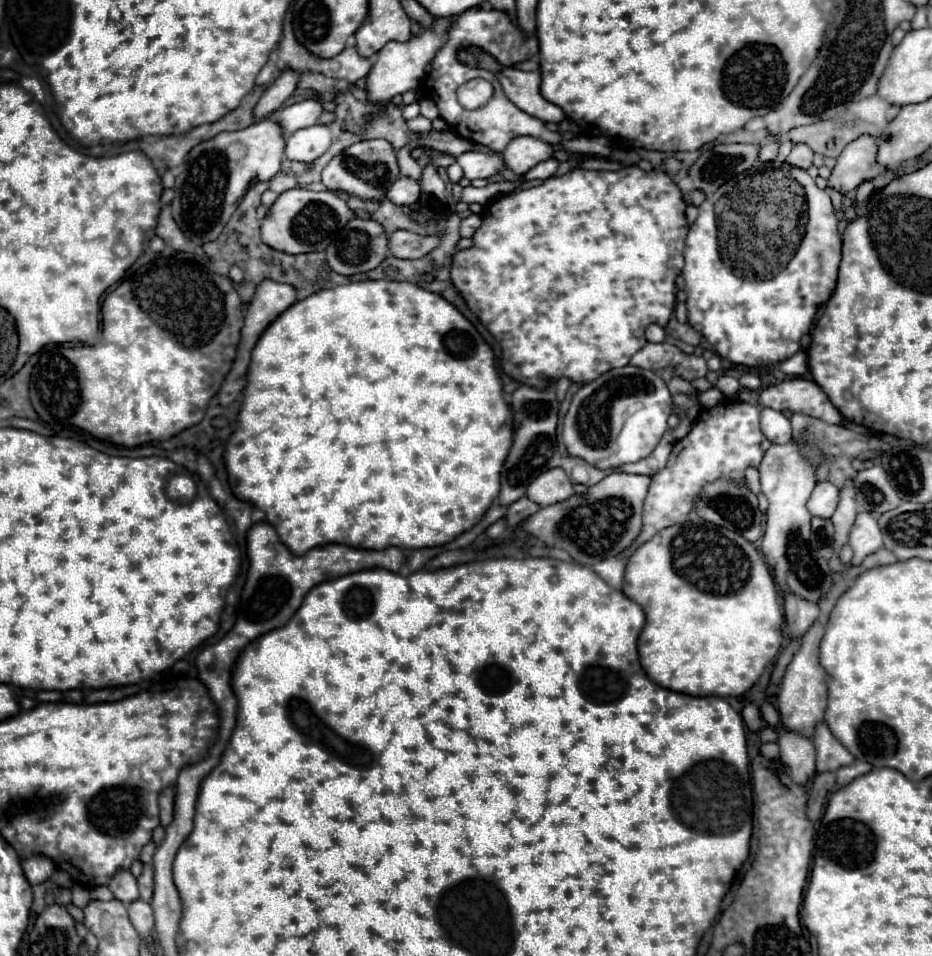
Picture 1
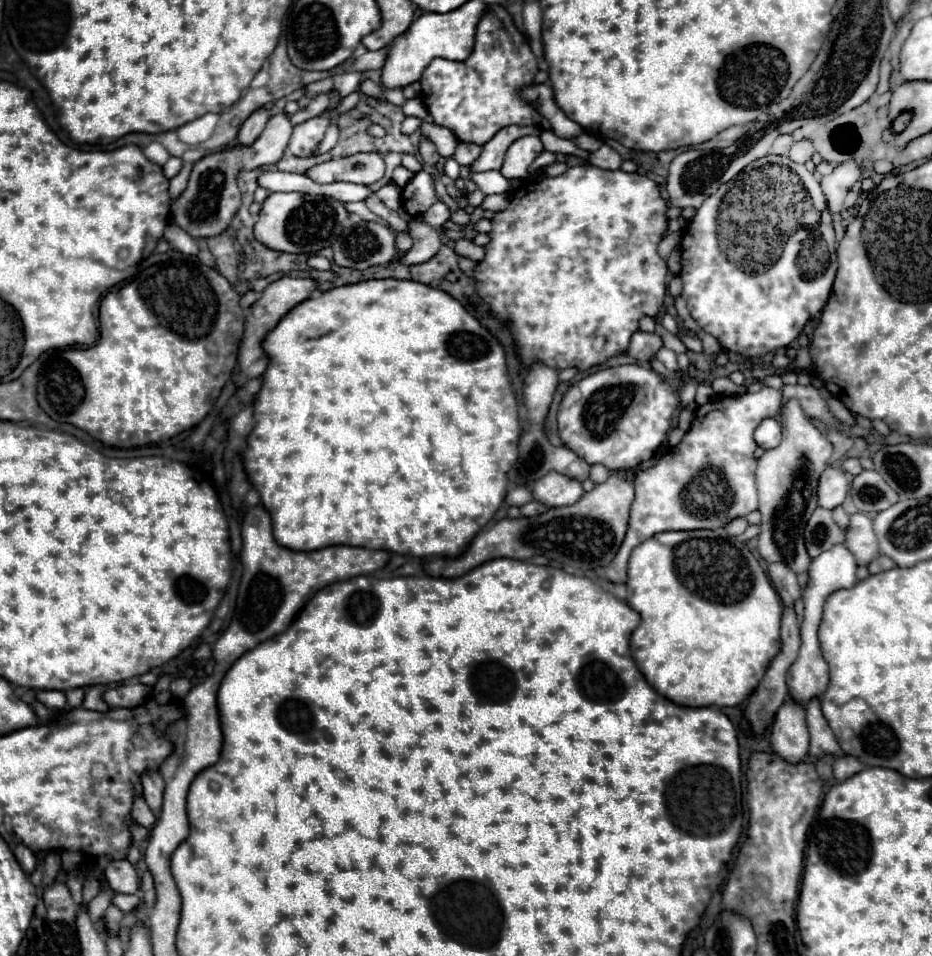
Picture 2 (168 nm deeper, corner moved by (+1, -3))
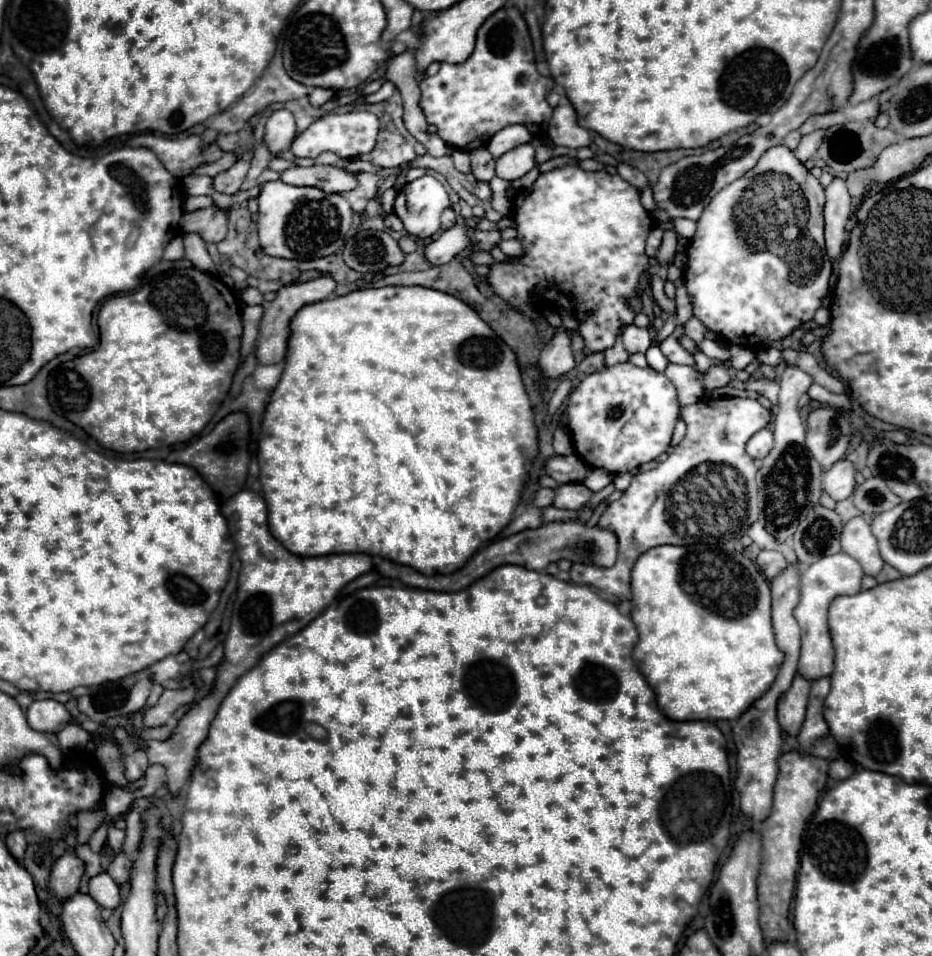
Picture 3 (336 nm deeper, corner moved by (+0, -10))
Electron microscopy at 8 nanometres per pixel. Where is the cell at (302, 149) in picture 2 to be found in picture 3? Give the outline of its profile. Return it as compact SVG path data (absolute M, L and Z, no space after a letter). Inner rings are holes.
M348 111L348 113L330 113L314 121L304 133L300 133L292 143L292 153L296 157L316 159L324 151L332 151L342 159L354 159L370 153L376 147L376 137L380 131L380 119L370 111Z

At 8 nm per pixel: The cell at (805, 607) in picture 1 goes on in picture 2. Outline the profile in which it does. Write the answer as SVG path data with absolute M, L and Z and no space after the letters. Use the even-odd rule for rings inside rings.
M779 562L769 564L769 576L771 576L775 590L779 592L781 600L783 600L783 606L793 606L795 600L801 598L803 590L797 584L797 576L785 564L779 564Z

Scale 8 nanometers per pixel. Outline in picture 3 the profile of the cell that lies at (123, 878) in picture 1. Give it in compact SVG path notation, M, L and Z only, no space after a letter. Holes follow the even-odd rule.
M118 853L110 867L108 867L108 875L118 883L118 885L124 885L128 879L130 879L130 867L132 867L132 859L126 855L126 853Z

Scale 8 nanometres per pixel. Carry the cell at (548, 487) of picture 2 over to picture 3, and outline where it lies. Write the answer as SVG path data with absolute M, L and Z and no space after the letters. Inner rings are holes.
M566 483L566 485L560 485L560 487L556 489L554 507L576 511L576 509L584 507L584 505L590 501L592 495L594 495L594 493L592 493L588 487L584 487L582 483Z

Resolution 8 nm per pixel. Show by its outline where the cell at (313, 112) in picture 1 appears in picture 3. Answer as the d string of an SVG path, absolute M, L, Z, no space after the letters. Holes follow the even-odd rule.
M316 87L316 89L312 89L312 93L310 93L310 103L314 105L314 107L320 107L322 103L326 103L328 99L332 99L336 93L332 91L332 89L322 89L322 87Z

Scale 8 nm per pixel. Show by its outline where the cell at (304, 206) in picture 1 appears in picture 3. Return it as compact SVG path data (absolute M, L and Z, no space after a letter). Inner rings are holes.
M268 181L258 195L258 237L266 255L310 261L342 249L352 225L352 207L340 193L324 193L318 187L294 187Z

